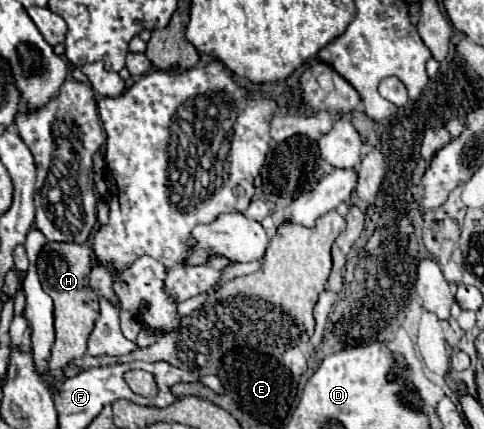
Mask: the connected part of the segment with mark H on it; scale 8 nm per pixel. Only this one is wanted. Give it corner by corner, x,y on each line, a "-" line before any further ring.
45,243
37,257
37,275
43,291
53,299
55,317
55,343
47,359
49,369
61,369
71,359
83,357
87,351
87,337
97,319
97,295
89,287
91,273
91,247
77,243

